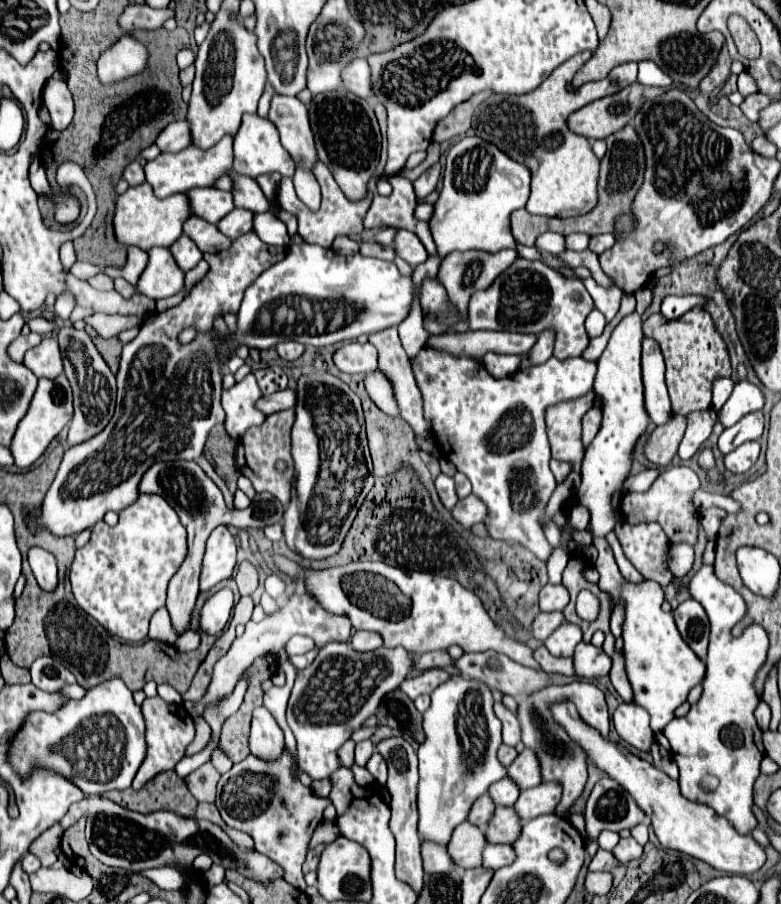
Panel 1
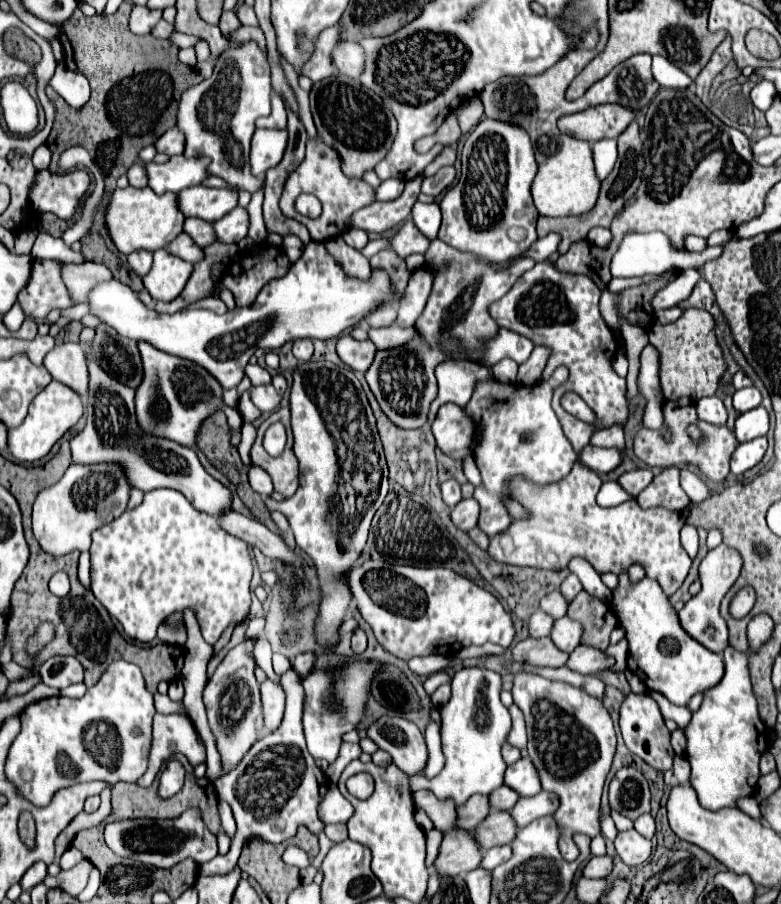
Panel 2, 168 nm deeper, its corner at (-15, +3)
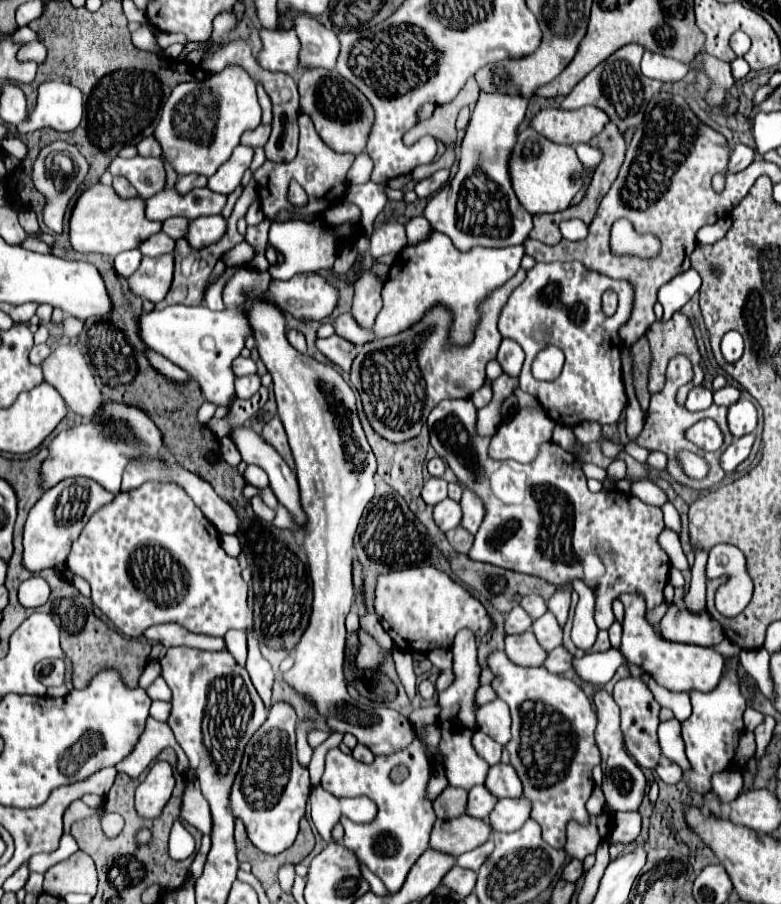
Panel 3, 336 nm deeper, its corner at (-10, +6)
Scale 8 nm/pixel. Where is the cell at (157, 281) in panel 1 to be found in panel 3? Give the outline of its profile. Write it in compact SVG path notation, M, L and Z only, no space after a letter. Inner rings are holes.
M159 255L159 257L143 257L139 269L129 277L129 289L153 303L161 301L171 287L171 273L173 273L173 257Z

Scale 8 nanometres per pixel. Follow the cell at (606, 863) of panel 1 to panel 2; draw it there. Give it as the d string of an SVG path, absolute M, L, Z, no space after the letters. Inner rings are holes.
M604 854L598 858L590 858L590 862L584 868L584 876L586 878L604 878L612 872L612 868L614 868L614 858Z

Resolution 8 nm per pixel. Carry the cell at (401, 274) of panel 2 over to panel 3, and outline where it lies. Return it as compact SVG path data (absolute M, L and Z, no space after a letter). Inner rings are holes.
M363 273L355 281L355 297L351 305L351 315L357 321L357 325L363 329L373 327L373 321L383 305L381 287L383 287L383 281L379 281L373 273Z

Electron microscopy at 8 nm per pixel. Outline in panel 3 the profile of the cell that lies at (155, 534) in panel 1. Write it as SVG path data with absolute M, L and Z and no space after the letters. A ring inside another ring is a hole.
M149 481L143 483L137 489L131 491L119 491L115 501L111 501L109 505L101 507L99 511L93 513L93 517L89 519L89 523L85 525L85 529L81 531L79 539L71 545L71 551L67 555L65 561L67 569L73 575L83 577L89 585L91 585L91 599L93 603L113 621L113 625L125 633L127 637L141 637L143 631L151 625L157 623L179 623L185 629L189 629L191 633L203 633L203 635L213 635L213 637L223 637L223 633L227 633L229 629L253 629L253 617L247 609L247 583L241 579L241 569L235 557L229 557L221 543L219 543L219 533L217 529L205 519L205 515L201 513L201 509L191 501L191 497L187 497L187 493L183 493L183 489L179 489L179 485L171 485L171 483L159 483L159 481Z

